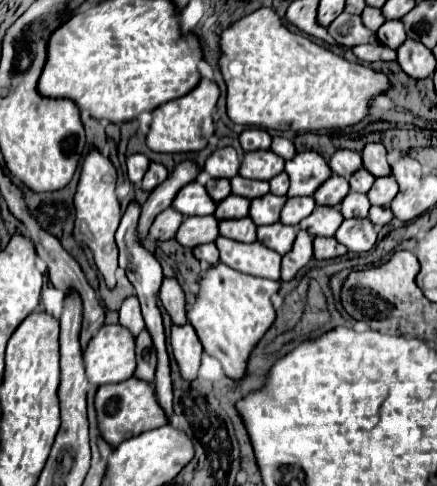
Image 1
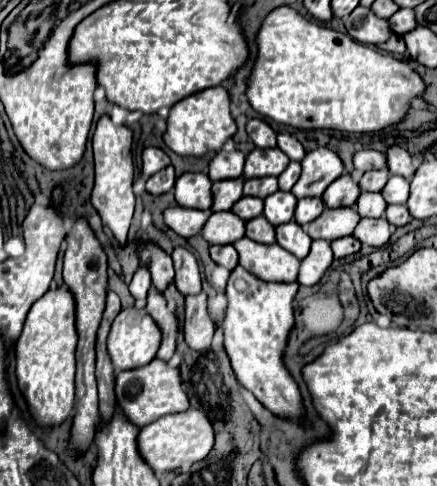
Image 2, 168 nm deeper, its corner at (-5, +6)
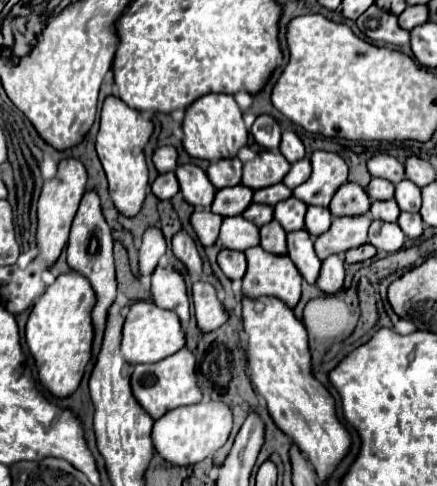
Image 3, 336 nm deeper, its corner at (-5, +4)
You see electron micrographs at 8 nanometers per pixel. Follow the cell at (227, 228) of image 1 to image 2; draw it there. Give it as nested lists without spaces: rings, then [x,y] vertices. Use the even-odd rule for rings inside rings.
[[[265,216],[247,222],[247,238],[261,244],[275,244],[275,226],[267,222]]]

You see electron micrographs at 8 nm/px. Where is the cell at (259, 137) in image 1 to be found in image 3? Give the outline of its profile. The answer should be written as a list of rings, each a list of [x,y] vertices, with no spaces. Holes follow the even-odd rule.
[[[257,116],[257,120],[251,126],[251,134],[255,142],[267,150],[277,150],[281,140],[279,124],[271,116]]]

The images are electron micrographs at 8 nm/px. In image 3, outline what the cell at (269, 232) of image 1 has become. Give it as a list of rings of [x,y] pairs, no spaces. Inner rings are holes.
[[[295,230],[287,234],[287,254],[301,272],[301,276],[309,284],[315,284],[319,276],[321,260],[313,250],[313,238],[307,234],[307,230]]]

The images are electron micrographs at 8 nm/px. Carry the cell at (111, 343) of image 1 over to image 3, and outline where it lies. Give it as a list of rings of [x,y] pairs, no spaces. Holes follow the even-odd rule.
[[[138,301],[129,306],[121,334],[121,354],[129,364],[159,362],[175,354],[183,346],[185,346],[185,334],[175,312],[161,310],[152,301]]]

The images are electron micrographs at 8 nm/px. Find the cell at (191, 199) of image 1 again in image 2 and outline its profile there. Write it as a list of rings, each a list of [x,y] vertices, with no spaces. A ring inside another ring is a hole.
[[[185,172],[175,182],[175,200],[179,206],[209,210],[211,208],[211,180],[203,172]]]

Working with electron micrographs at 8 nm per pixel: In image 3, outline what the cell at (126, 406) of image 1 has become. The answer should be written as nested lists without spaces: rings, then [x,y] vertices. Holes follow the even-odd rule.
[[[187,348],[175,352],[173,356],[167,356],[165,360],[153,362],[153,364],[137,364],[133,374],[131,374],[133,396],[153,420],[161,418],[165,412],[169,412],[173,408],[199,404],[201,402],[201,390],[195,382],[193,372],[195,372],[195,358]]]

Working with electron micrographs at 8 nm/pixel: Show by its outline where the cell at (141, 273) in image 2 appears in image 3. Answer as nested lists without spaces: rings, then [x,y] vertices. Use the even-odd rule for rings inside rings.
[[[147,228],[139,248],[139,276],[147,280],[157,268],[157,260],[165,254],[165,238],[159,228]]]

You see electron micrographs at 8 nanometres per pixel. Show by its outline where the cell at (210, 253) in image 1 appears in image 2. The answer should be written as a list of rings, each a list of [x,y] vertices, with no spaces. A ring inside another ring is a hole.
[[[211,246],[211,258],[219,264],[225,266],[227,270],[233,270],[239,264],[239,254],[233,246]]]

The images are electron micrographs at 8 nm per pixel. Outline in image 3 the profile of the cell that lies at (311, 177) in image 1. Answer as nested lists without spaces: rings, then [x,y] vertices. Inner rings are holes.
[[[313,152],[311,156],[311,176],[307,182],[293,190],[293,196],[307,206],[327,208],[335,190],[347,182],[347,164],[339,154],[333,152]]]

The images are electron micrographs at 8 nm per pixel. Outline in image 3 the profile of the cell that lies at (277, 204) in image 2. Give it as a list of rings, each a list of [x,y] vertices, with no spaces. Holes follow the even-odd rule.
[[[291,196],[283,202],[277,202],[277,206],[273,210],[275,210],[275,220],[283,226],[285,232],[303,228],[303,218],[305,218],[307,206],[303,202],[299,202],[295,196]]]

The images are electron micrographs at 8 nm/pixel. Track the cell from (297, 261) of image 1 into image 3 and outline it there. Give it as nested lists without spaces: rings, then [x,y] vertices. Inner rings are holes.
[[[331,254],[331,258],[325,258],[321,262],[321,272],[319,278],[315,282],[315,286],[319,290],[323,290],[325,294],[335,294],[341,290],[343,286],[343,278],[345,278],[345,268],[343,268],[343,260],[337,254]]]

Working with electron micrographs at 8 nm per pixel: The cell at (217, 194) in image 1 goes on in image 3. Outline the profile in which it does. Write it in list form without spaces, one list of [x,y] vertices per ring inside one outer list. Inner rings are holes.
[[[243,184],[217,190],[211,210],[219,216],[237,216],[251,204],[251,196],[253,196],[253,190]]]

